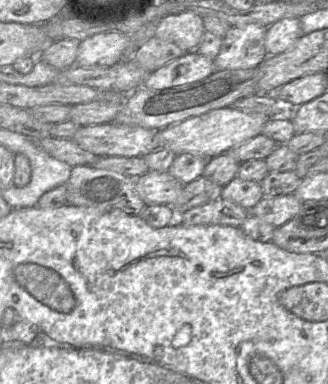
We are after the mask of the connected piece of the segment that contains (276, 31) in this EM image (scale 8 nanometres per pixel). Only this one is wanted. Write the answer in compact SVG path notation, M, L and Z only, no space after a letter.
M284 18L274 22L265 30L267 56L275 56L285 52L301 35L299 18Z

